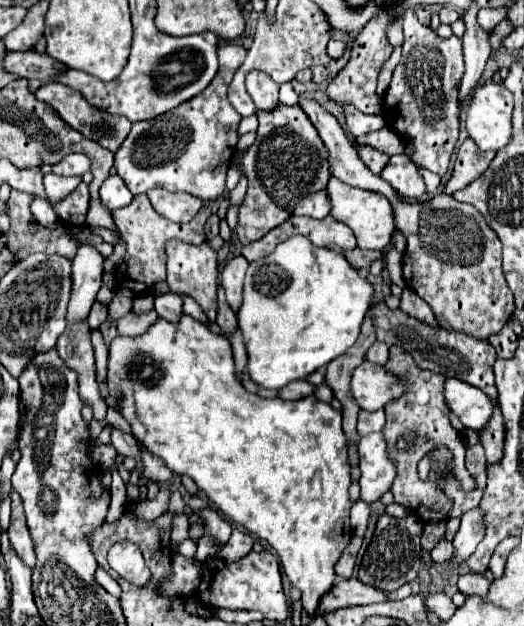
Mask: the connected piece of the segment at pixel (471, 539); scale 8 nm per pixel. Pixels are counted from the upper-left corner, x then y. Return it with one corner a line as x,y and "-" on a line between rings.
476,507
468,513
462,515
462,525
460,531
456,533
452,545
454,545
454,555
448,563
444,565
452,565
458,567
462,565
476,549
476,545
482,541
484,537
484,525
482,525
482,511

